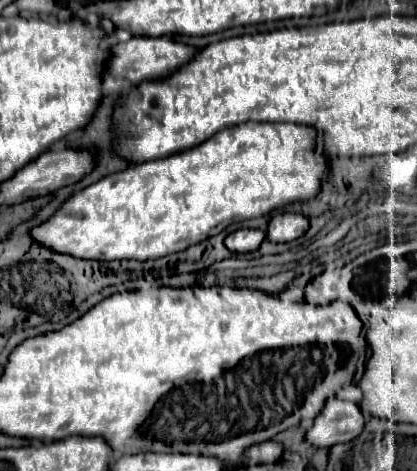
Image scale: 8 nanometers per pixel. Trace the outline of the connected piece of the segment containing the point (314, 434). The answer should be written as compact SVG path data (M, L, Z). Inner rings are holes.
M326 400L314 424L306 430L304 438L316 448L330 448L338 442L350 442L364 430L364 416L356 402Z

